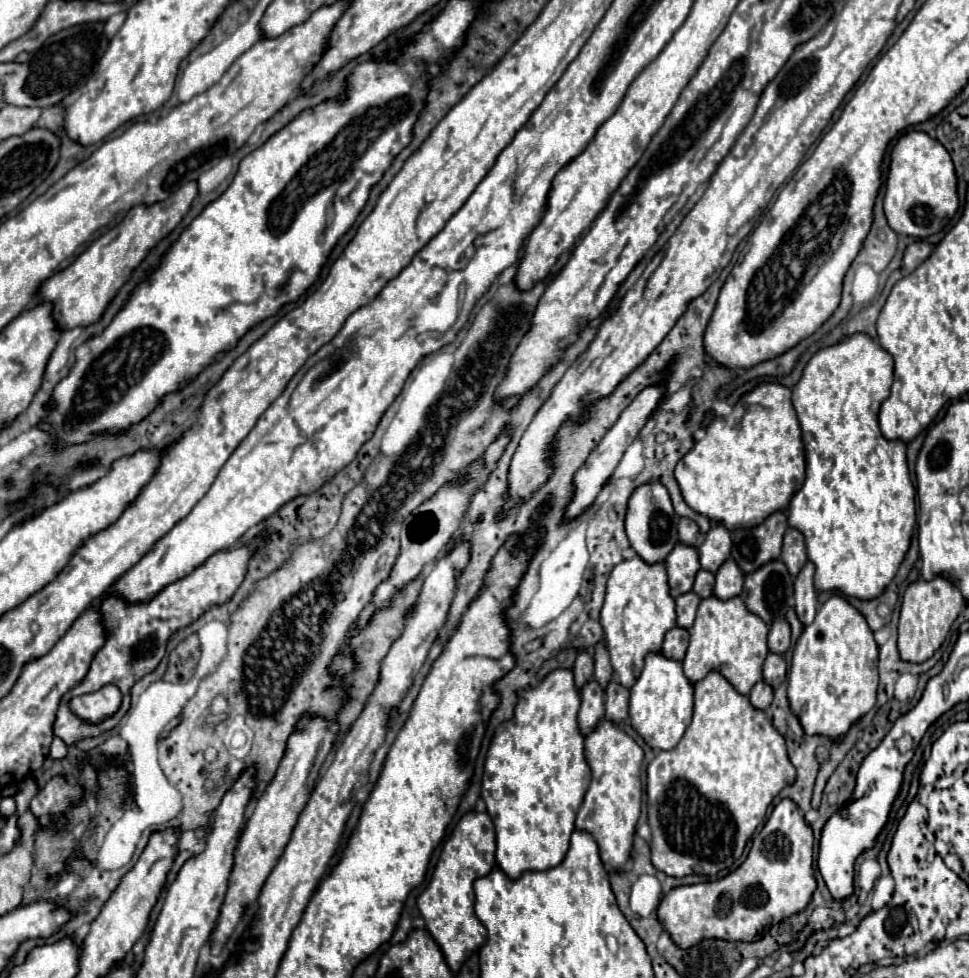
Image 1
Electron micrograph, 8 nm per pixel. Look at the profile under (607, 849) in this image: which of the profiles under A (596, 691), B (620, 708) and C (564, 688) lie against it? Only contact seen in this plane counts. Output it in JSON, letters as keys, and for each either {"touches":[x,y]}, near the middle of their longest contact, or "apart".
{"A":{"touches":[595,727]},"B":{"touches":[613,723]},"C":{"touches":[588,786]}}

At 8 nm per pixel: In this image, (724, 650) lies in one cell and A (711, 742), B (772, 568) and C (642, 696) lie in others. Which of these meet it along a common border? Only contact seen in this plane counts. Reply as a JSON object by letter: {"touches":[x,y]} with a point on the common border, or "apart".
{"A":{"touches":[725,678]},"B":{"touches":[752,612]},"C":{"touches":[685,675]}}

